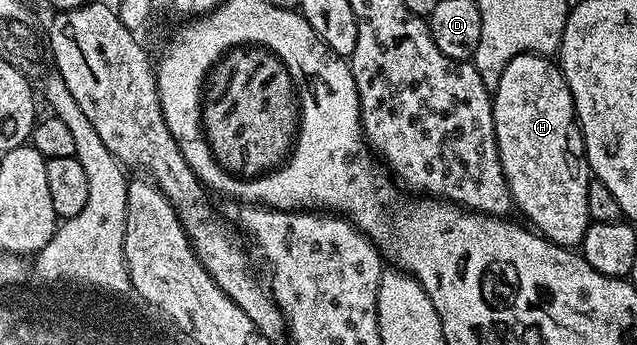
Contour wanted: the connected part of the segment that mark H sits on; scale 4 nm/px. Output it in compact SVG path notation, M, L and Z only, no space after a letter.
M517 55L505 67L505 71L501 71L491 106L501 167L514 208L520 209L528 217L526 220L553 244L582 246L585 231L592 224L589 215L589 183L593 180L593 174L587 154L583 151L583 133L575 119L575 104L558 64L547 55Z

